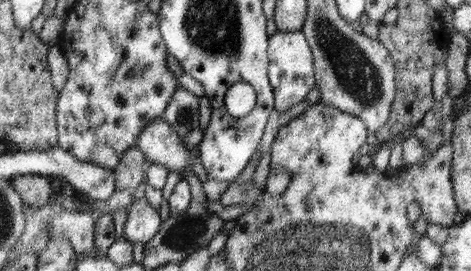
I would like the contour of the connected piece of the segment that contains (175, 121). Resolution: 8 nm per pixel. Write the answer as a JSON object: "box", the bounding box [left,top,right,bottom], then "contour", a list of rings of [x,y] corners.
{"box":[161,88,200,137],"contour":[[[184,88],[178,89],[173,95],[172,101],[169,102],[168,109],[161,115],[161,118],[167,121],[181,137],[199,127],[198,107],[200,107],[200,103],[198,98]]]}

